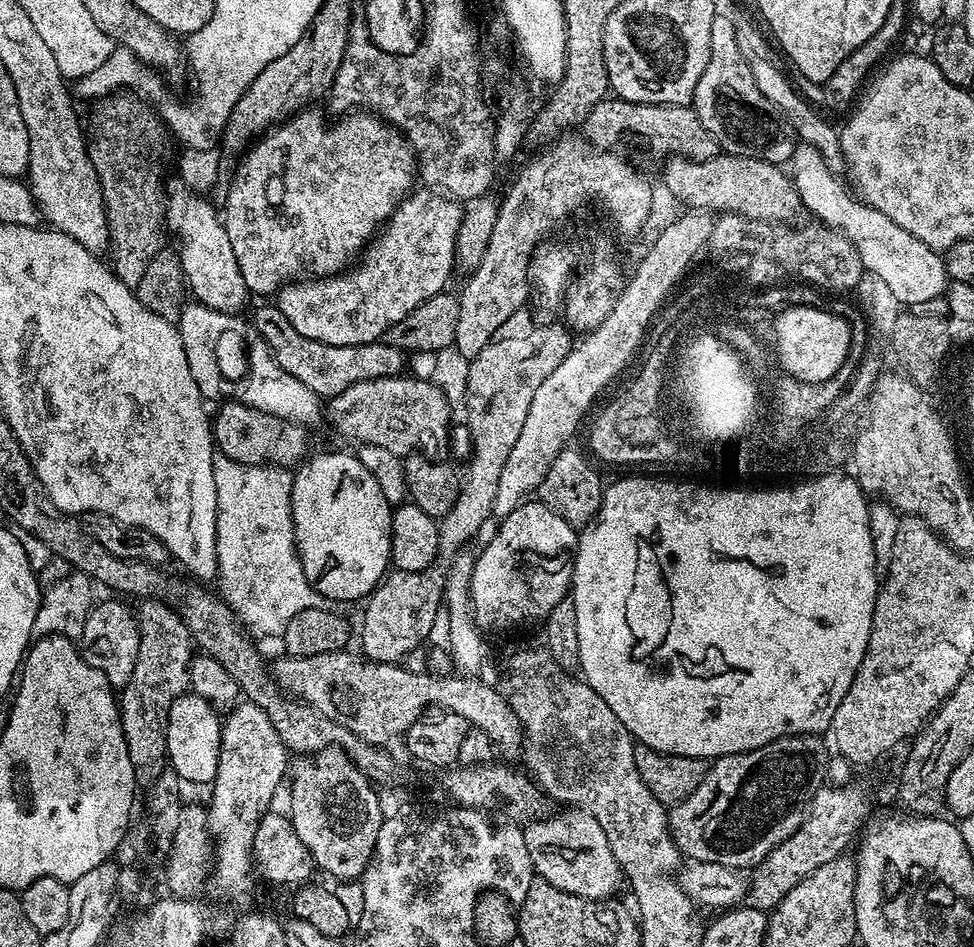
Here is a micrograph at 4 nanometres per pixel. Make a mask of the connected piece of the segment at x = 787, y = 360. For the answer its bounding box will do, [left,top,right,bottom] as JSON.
[771,304,850,383]

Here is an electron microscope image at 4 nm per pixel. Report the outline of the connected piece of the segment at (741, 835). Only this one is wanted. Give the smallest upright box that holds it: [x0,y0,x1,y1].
[667,735,824,870]

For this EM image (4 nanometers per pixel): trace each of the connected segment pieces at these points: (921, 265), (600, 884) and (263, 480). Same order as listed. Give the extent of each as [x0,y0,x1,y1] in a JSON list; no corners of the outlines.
[[788,145,949,308],[524,806,622,901],[213,454,322,637]]

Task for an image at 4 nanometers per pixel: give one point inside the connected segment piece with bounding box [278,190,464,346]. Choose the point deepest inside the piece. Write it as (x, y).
(411, 258)

